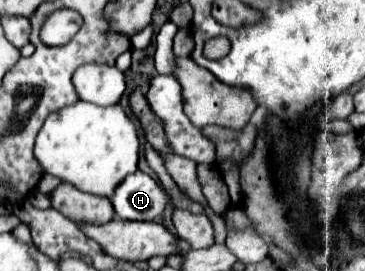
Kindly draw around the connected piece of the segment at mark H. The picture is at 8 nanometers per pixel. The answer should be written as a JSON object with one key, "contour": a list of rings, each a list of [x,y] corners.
{"contour":[[[136,171],[118,185],[110,201],[120,219],[156,221],[172,203],[172,197],[148,173]]]}

